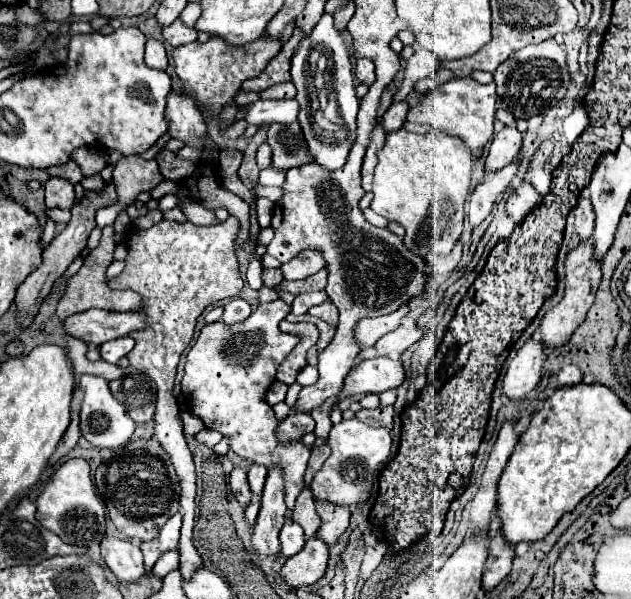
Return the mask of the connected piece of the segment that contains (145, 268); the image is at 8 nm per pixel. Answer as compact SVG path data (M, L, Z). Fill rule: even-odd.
M229 216L225 222L215 224L215 226L195 226L191 222L169 222L161 220L149 230L137 230L131 228L127 234L127 248L129 254L125 258L125 270L117 276L111 278L107 284L109 288L129 288L137 294L141 294L143 304L141 312L145 314L145 326L141 330L133 330L129 336L135 338L135 348L131 350L129 366L137 372L147 374L151 380L157 384L157 410L155 410L155 438L161 442L161 446L171 454L171 462L175 470L179 470L181 478L181 514L183 514L183 528L181 528L181 540L179 540L179 556L181 556L181 574L183 578L191 578L191 574L201 568L201 556L197 554L193 546L193 522L195 522L195 466L193 458L189 452L189 446L183 438L183 424L179 418L179 408L177 400L173 396L173 382L175 382L175 370L179 364L181 352L189 346L193 338L193 328L197 318L203 314L207 306L211 306L217 300L223 298L233 298L241 292L243 280L239 274L239 264L235 258L235 234L239 232L239 220L235 216Z

